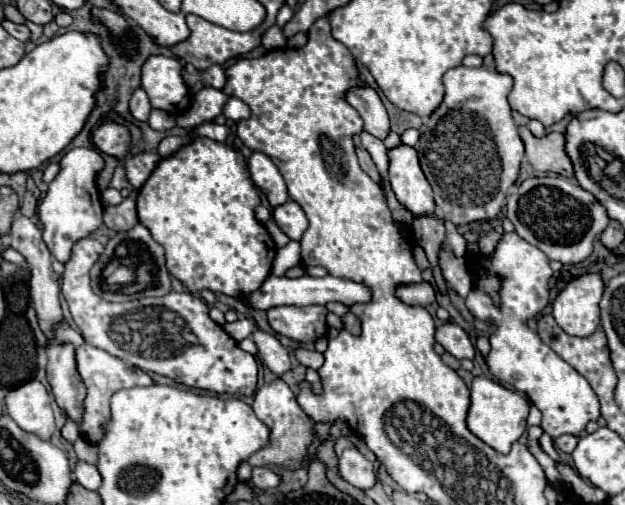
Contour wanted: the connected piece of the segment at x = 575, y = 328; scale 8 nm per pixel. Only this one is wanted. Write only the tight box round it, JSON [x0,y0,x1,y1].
[552,273,604,335]

